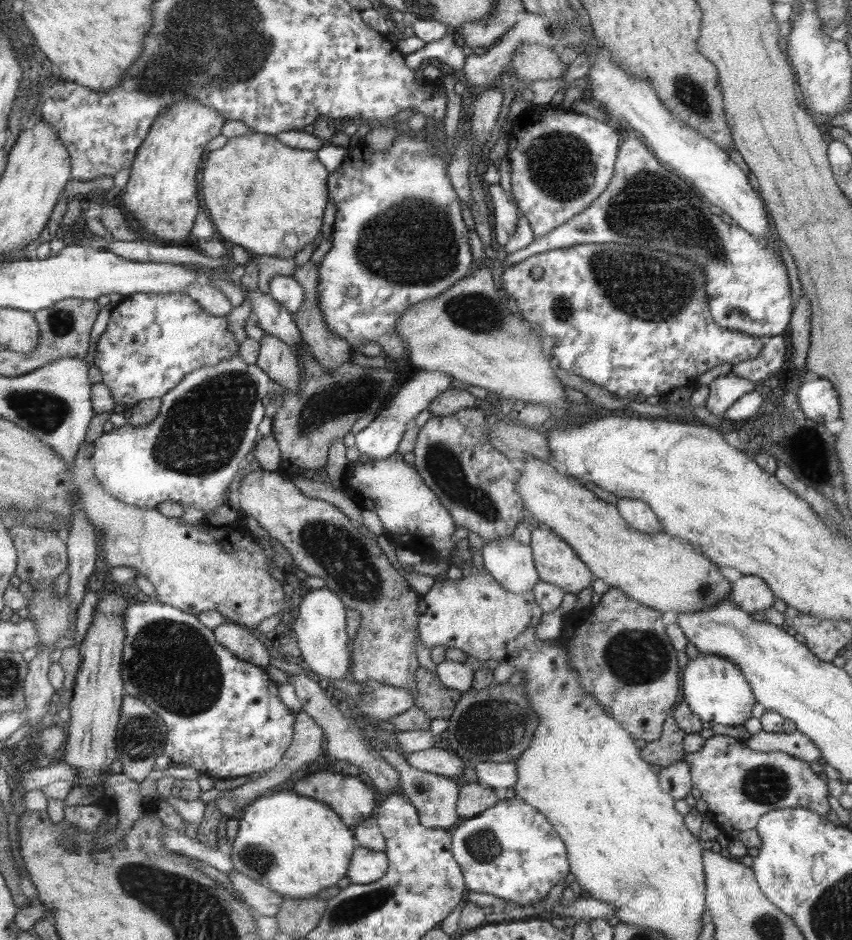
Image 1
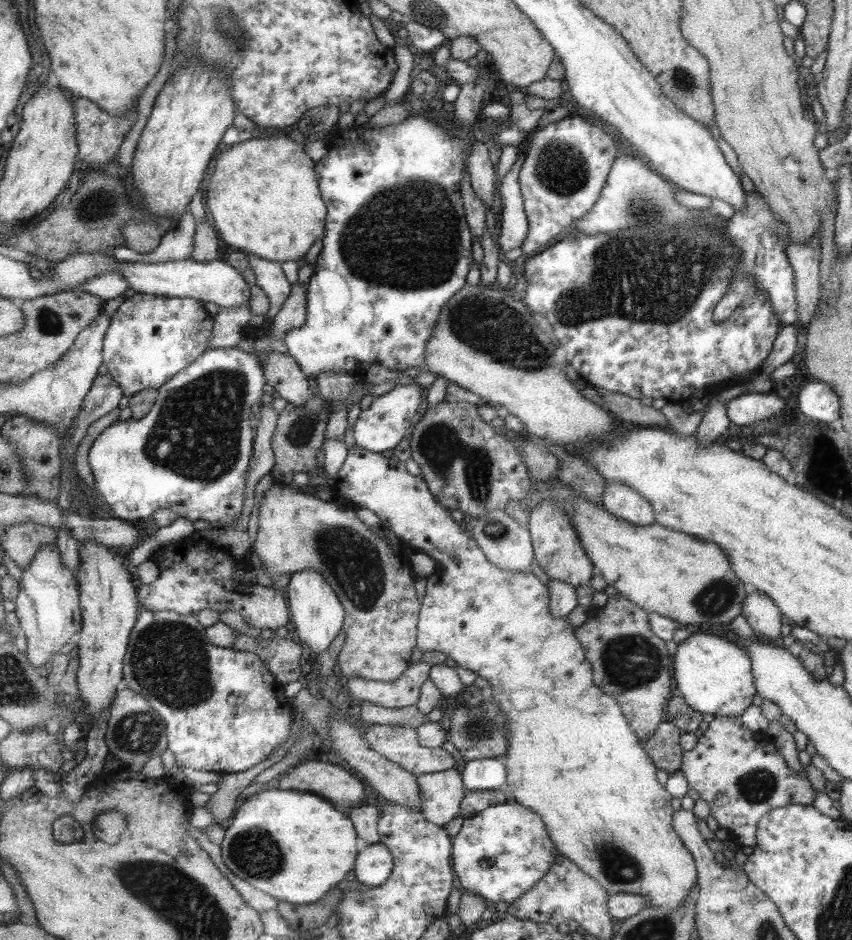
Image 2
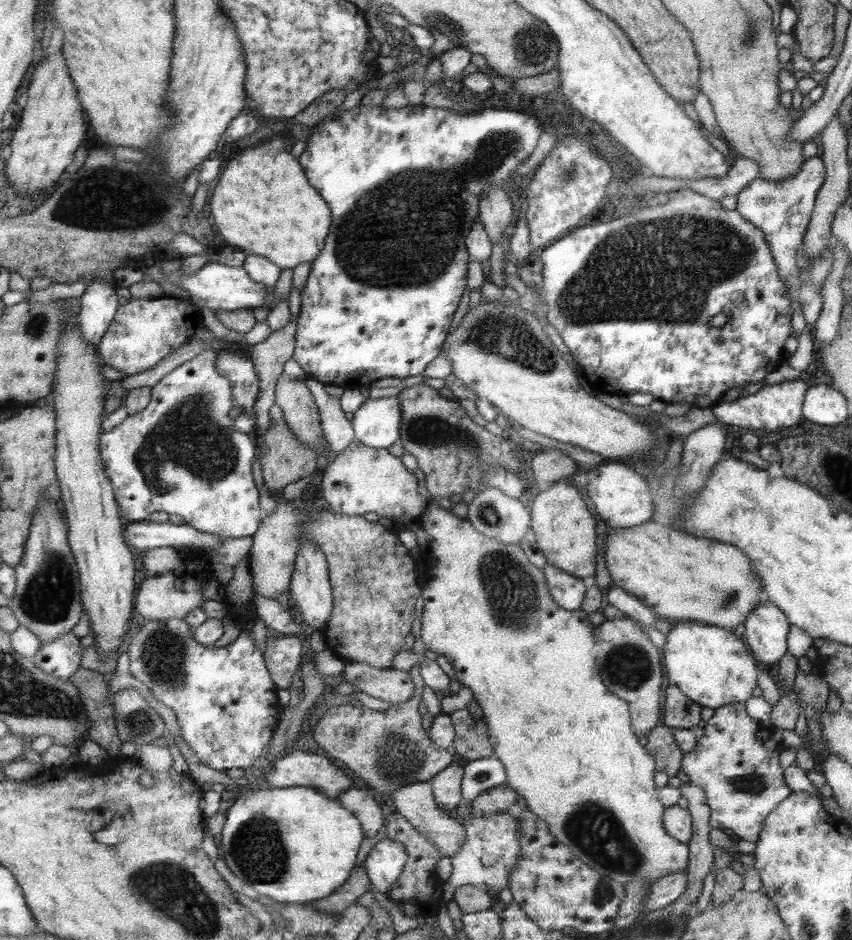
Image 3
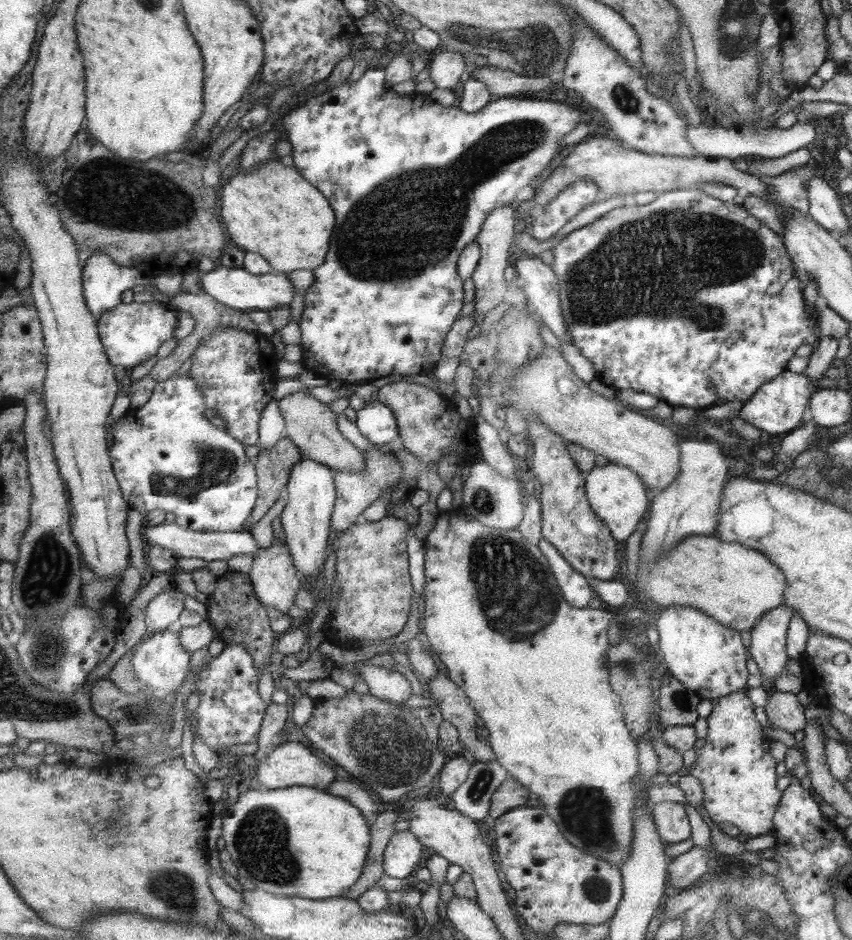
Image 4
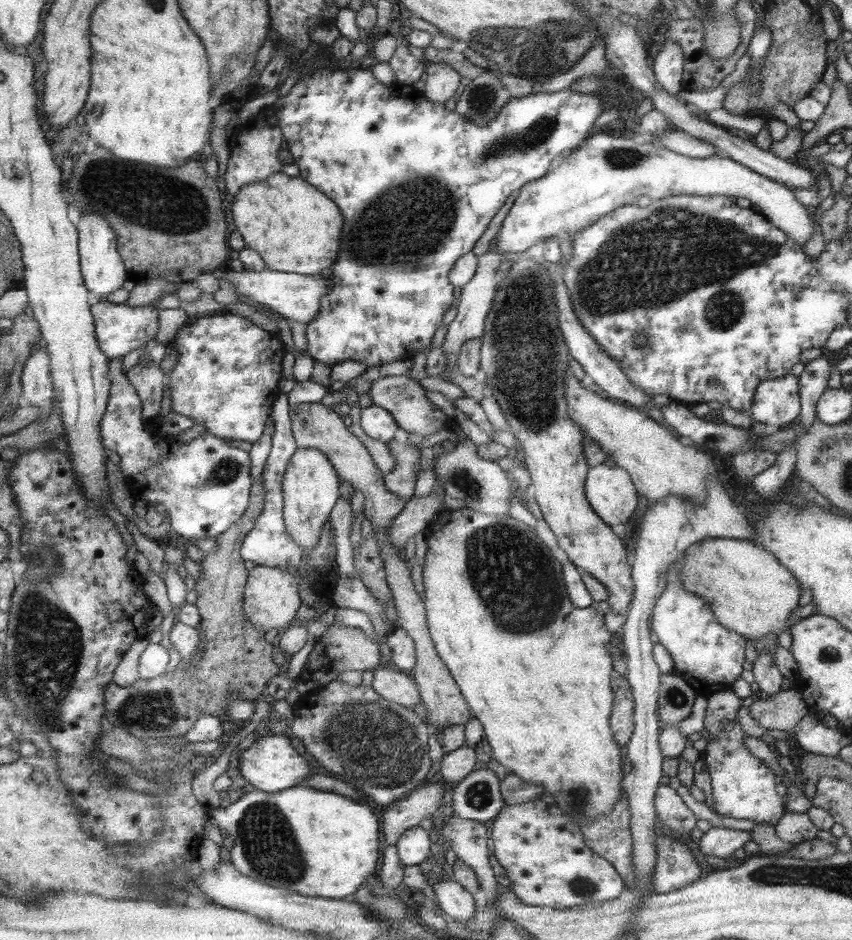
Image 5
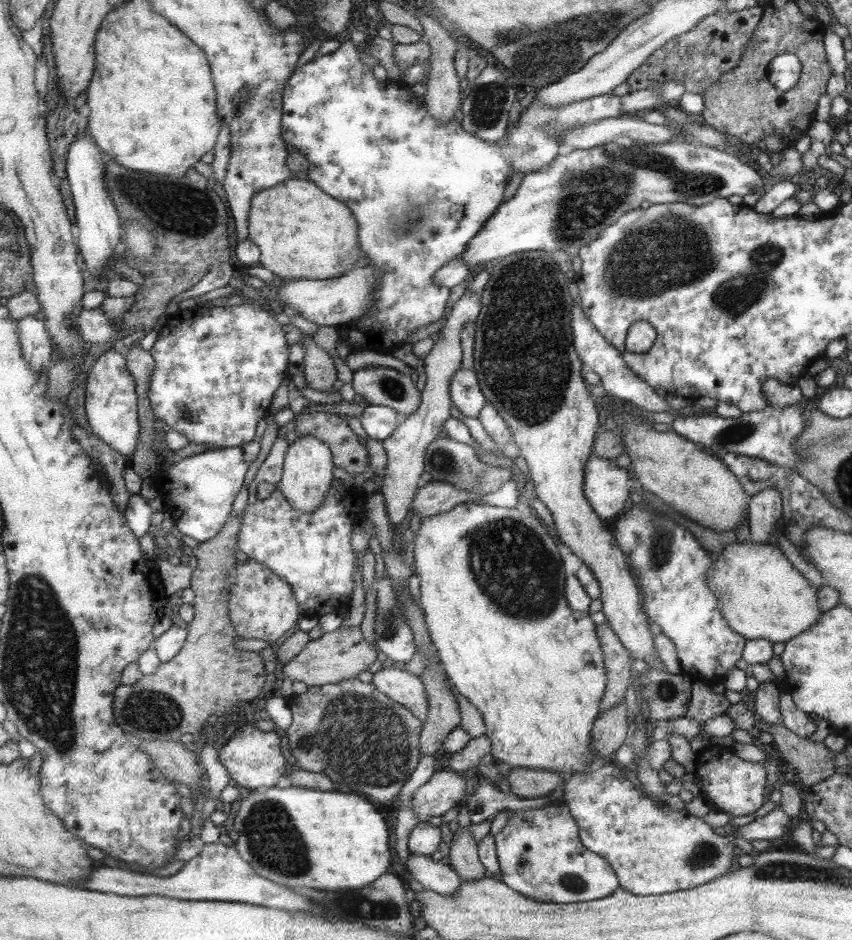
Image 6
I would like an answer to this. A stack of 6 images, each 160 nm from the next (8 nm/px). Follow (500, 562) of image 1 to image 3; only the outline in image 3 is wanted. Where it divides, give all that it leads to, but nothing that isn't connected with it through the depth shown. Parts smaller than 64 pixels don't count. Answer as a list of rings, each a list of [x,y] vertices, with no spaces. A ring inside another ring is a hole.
[[[492,487],[473,498],[465,519],[479,534],[506,545],[518,545],[530,527],[528,506]]]

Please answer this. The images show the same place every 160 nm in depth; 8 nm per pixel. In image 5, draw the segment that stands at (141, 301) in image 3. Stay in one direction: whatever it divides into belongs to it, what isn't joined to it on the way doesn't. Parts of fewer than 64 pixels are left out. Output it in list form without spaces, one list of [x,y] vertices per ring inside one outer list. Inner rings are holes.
[[[93,302],[92,313],[96,324],[99,346],[110,359],[122,357],[136,348],[144,348],[147,340],[154,339],[157,326],[156,309],[151,306],[131,307],[123,303]]]

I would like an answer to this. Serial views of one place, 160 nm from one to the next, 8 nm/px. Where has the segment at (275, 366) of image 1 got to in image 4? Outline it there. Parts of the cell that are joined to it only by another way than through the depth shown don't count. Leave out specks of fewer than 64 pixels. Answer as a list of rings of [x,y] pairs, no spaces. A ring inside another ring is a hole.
[[[301,391],[289,396],[281,396],[277,400],[277,404],[279,412],[283,416],[285,436],[298,447],[301,456],[323,463],[334,472],[362,472],[366,468],[364,451],[353,446],[339,432],[336,414],[329,409],[329,404],[319,402],[310,394]]]

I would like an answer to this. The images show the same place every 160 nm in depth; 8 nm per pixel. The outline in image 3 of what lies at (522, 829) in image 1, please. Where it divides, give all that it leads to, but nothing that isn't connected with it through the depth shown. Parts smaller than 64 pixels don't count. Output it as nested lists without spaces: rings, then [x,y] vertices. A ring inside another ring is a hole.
[[[505,812],[495,816],[472,817],[461,821],[466,832],[466,841],[460,849],[450,857],[451,874],[445,884],[441,883],[443,891],[441,900],[452,900],[453,891],[463,885],[485,887],[491,894],[497,894],[509,886],[510,870],[517,865],[518,854],[521,853],[521,843],[518,842],[518,821]]]

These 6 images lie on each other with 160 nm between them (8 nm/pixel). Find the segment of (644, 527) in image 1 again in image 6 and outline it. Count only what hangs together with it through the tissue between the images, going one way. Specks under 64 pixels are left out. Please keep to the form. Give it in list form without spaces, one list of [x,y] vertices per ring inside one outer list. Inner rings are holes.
[[[591,455],[586,462],[585,492],[594,514],[611,522],[627,500],[629,474],[617,468],[615,460]]]

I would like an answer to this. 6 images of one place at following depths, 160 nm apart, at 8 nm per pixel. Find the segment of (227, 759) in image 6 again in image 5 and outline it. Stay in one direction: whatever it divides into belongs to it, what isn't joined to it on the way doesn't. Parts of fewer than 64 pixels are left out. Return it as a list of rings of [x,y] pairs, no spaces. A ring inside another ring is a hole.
[[[271,733],[253,741],[249,747],[239,754],[239,774],[245,782],[263,792],[277,792],[306,780],[311,767],[291,747],[287,733]]]

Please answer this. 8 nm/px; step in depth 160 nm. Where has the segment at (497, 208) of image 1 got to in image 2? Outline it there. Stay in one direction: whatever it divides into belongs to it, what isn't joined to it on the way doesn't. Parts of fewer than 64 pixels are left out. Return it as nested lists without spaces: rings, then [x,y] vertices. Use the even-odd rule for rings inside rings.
[[[522,157],[513,163],[506,175],[499,180],[496,190],[501,198],[501,229],[497,244],[503,252],[520,248],[528,231],[528,222],[518,183]]]

